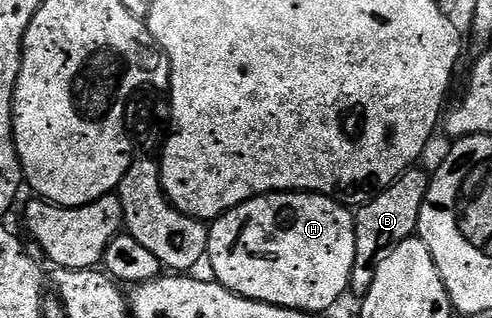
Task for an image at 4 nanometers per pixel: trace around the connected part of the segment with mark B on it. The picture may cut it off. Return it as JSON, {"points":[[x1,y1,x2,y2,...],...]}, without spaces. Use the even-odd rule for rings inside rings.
{"points":[[410,168,379,194,374,194,355,214,355,264,351,268,349,290,364,296,375,284,375,272,379,264,403,240,414,237,419,224,419,212,427,196,430,175,418,168]]}

